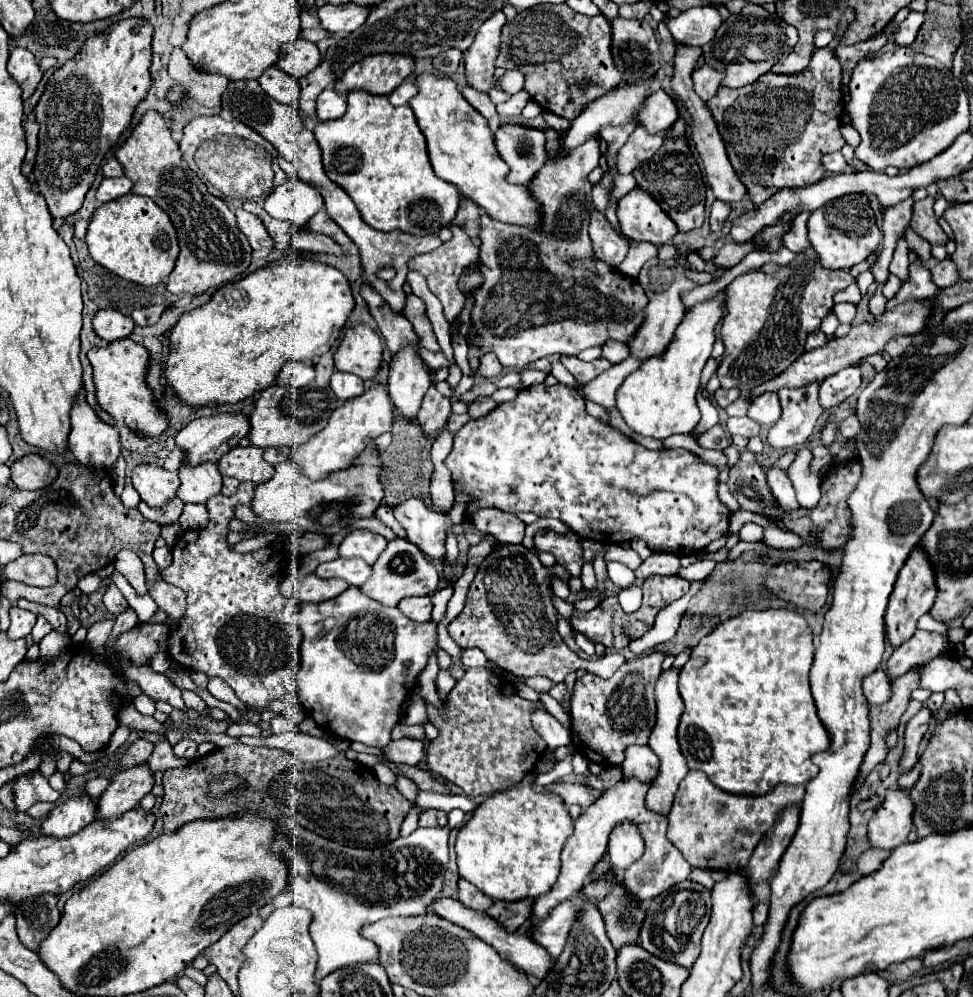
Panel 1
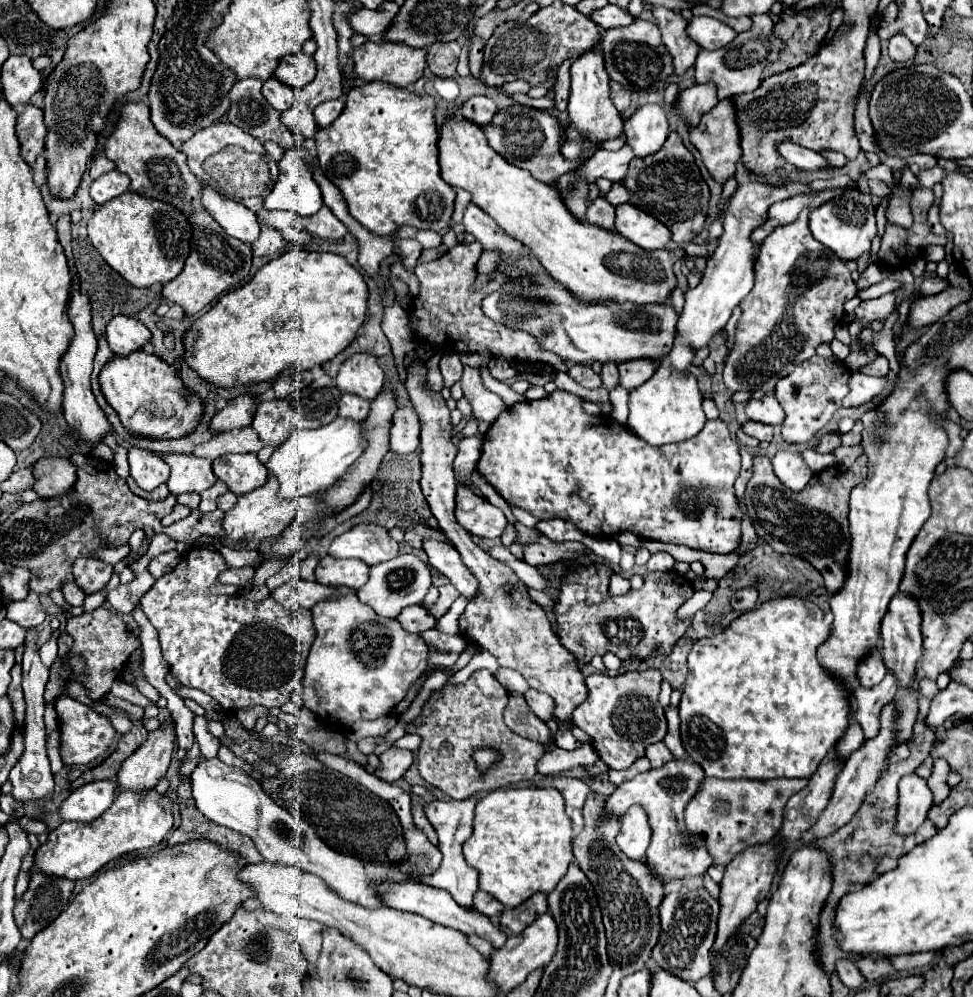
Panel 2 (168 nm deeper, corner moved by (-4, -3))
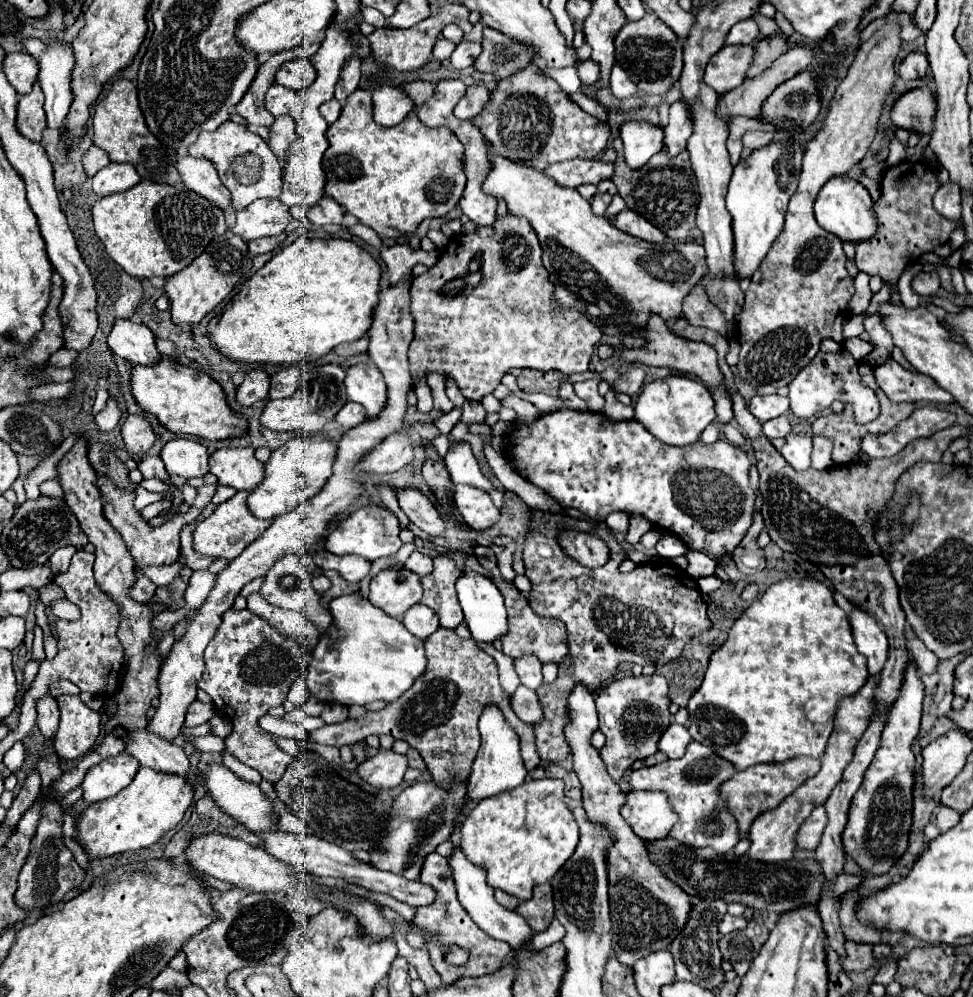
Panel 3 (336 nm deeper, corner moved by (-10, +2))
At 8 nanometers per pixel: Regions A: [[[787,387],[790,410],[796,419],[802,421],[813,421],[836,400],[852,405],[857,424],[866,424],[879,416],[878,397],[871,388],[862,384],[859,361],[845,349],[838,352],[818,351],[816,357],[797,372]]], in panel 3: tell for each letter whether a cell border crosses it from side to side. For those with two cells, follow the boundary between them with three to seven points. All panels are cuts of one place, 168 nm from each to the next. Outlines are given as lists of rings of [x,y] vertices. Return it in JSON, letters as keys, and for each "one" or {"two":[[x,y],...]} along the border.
{"A":"one"}

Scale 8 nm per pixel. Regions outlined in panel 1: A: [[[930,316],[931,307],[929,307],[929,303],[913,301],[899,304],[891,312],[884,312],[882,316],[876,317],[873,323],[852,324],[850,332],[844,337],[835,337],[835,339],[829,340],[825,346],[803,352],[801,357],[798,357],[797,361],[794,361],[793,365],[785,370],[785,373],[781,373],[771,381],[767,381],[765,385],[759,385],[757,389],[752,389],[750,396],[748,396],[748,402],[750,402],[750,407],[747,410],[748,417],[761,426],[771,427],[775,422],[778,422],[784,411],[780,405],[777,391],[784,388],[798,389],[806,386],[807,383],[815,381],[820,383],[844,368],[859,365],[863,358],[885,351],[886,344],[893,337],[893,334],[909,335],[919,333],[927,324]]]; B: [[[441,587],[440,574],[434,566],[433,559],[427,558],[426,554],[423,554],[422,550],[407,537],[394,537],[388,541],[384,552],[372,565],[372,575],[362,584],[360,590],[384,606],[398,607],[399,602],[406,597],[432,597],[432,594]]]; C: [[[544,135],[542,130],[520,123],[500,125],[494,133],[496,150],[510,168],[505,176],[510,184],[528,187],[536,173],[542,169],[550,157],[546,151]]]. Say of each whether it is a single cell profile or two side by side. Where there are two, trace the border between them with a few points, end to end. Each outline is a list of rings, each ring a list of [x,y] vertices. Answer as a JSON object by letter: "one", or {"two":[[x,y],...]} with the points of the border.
{"A":{"two":[[776,391],[765,391],[750,403]]},"B":"one","C":"one"}

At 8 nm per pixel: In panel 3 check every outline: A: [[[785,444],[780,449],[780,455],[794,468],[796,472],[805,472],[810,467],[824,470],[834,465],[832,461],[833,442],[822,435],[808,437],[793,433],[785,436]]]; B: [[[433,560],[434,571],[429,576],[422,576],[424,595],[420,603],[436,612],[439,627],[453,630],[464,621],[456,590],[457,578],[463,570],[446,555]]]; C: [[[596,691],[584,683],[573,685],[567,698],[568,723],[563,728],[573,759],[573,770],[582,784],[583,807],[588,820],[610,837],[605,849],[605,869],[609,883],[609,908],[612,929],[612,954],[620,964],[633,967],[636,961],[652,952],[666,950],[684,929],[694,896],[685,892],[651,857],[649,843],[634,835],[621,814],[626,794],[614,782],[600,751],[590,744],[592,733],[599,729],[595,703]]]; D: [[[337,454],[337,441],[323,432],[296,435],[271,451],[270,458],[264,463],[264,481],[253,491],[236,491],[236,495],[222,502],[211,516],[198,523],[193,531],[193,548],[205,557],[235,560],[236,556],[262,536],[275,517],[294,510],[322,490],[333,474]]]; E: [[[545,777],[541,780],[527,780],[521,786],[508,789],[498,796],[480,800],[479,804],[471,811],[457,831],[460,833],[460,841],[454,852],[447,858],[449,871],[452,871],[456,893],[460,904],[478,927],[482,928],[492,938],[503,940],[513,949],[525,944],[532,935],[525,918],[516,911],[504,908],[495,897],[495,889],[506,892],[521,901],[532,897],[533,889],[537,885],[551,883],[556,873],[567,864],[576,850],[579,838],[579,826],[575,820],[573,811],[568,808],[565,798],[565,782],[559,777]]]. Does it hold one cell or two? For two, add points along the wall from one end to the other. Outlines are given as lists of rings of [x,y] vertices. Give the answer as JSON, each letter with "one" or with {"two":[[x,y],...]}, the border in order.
{"A":{"two":[[813,437],[810,454],[811,466]]},"B":"one","C":"one","D":{"two":[[251,491],[247,498],[247,505],[251,511],[258,518],[274,518]]},"E":{"two":[[458,844],[461,851],[472,862],[480,864],[484,868],[486,881],[494,889]]}}

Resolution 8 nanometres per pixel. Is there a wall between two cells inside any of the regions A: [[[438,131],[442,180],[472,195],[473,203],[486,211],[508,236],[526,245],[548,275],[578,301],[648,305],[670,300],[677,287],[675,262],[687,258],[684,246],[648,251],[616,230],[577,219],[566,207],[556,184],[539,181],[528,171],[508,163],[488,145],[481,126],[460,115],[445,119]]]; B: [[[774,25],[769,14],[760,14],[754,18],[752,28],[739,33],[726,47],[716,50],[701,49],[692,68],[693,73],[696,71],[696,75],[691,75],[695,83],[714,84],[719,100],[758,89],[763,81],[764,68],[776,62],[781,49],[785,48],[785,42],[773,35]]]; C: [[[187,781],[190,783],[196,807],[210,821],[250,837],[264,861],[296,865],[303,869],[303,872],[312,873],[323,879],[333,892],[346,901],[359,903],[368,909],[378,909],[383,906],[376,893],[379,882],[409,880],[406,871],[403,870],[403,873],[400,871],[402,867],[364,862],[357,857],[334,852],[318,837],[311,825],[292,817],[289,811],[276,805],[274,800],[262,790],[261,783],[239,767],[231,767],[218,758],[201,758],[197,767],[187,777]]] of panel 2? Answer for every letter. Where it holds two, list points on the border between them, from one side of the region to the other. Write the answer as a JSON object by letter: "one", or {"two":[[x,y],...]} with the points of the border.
{"A":"one","B":"one","C":"one"}

